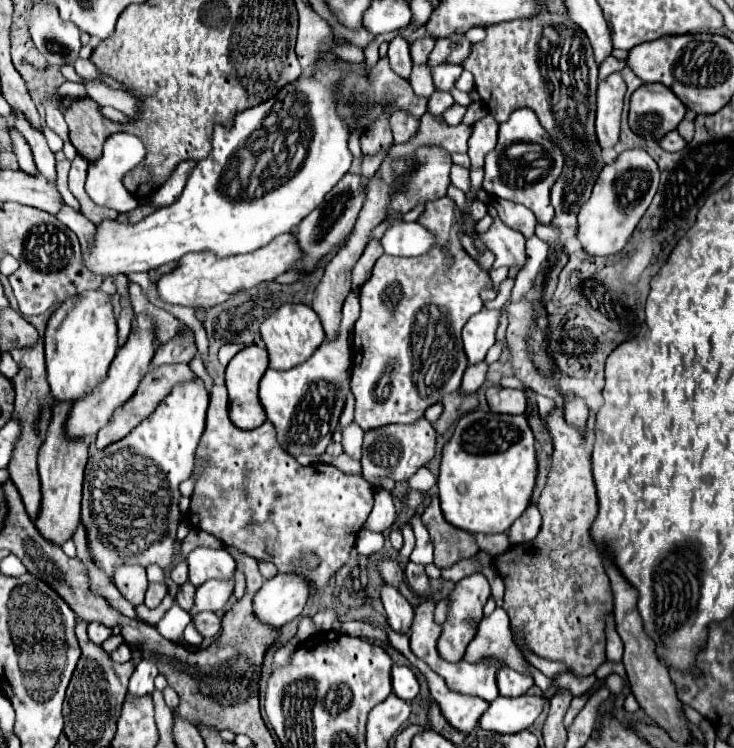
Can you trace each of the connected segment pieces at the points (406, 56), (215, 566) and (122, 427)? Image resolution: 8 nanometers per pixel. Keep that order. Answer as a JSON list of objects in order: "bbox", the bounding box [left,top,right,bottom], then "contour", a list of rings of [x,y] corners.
[{"bbox":[388,38,412,78],"contour":[[[394,38],[390,42],[388,48],[388,58],[390,58],[390,66],[392,70],[402,76],[402,78],[410,78],[410,70],[412,70],[412,58],[410,58],[410,50],[408,50],[408,42],[404,38]]]},{"bbox":[188,548,236,586],"contour":[[[196,548],[188,556],[190,566],[190,582],[200,586],[212,578],[226,580],[234,574],[236,562],[226,550],[210,550],[210,548]]]},{"bbox":[96,364,194,450],"contour":[[[174,364],[174,366],[158,366],[158,368],[152,368],[152,370],[144,376],[142,384],[138,384],[138,390],[134,392],[134,396],[130,398],[130,402],[124,402],[122,408],[114,410],[114,418],[110,418],[110,422],[98,432],[96,448],[102,450],[102,448],[106,448],[106,446],[110,446],[110,444],[114,444],[114,442],[118,442],[118,440],[122,440],[122,436],[126,436],[132,428],[136,428],[136,426],[156,408],[156,404],[172,390],[172,386],[174,386],[176,382],[186,382],[186,380],[190,380],[192,376],[194,376],[194,372],[192,372],[186,364]]]}]

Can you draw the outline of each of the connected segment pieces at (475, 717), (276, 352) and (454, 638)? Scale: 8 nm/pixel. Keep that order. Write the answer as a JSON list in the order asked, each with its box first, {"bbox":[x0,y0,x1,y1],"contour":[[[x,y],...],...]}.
[{"bbox":[406,654,488,732],"contour":[[[410,654],[406,658],[426,678],[430,694],[438,702],[442,716],[448,720],[448,724],[454,726],[458,732],[472,732],[478,726],[482,714],[486,712],[488,702],[482,698],[474,698],[474,696],[466,696],[466,694],[448,690],[446,684],[442,682],[442,678],[438,674],[434,674],[420,658],[416,658],[414,654]]]},{"bbox":[260,304,326,370],"contour":[[[306,304],[280,306],[276,314],[268,316],[260,324],[260,332],[262,332],[262,342],[266,344],[266,350],[270,356],[270,368],[276,368],[276,370],[288,370],[288,368],[294,368],[296,364],[306,362],[316,352],[316,348],[326,340],[318,314]]]},{"bbox":[438,574,490,662],"contour":[[[484,574],[466,576],[456,584],[456,588],[450,594],[450,614],[448,614],[446,622],[442,624],[442,636],[438,640],[438,650],[440,650],[442,658],[446,658],[450,662],[462,660],[462,656],[466,652],[466,646],[474,638],[474,628],[476,626],[472,626],[472,624],[482,620],[482,606],[486,604],[488,598],[490,598],[490,584],[484,578]]]}]

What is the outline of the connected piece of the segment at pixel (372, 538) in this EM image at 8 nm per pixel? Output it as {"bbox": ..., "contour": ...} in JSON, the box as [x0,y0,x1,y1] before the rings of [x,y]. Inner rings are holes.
{"bbox":[356,530,384,554],"contour":[[[360,530],[356,538],[356,550],[364,550],[364,554],[376,554],[384,548],[384,536],[370,530]]]}

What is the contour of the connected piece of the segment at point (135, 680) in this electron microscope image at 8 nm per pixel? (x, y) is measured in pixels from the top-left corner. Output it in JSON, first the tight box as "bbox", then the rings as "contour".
{"bbox":[128,658,158,696],"contour":[[[142,658],[136,664],[134,674],[130,676],[128,692],[134,694],[134,696],[152,694],[152,690],[154,690],[154,678],[156,676],[158,676],[158,666],[154,666],[154,662],[150,662],[150,658]]]}

